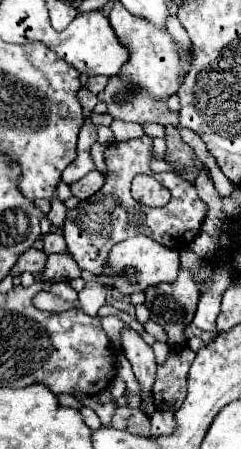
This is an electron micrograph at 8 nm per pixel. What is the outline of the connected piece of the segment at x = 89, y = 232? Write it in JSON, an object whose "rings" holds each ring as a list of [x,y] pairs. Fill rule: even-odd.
{"rings":[[[142,136],[138,140],[110,144],[106,150],[106,166],[108,166],[106,184],[102,186],[100,192],[96,192],[96,196],[92,196],[92,200],[84,200],[78,204],[78,208],[68,210],[68,218],[64,224],[64,236],[66,236],[70,256],[78,262],[82,270],[92,272],[94,276],[102,274],[110,248],[126,238],[144,234],[160,244],[166,244],[168,248],[186,250],[190,242],[196,238],[196,234],[200,232],[200,226],[208,212],[206,204],[200,200],[196,188],[188,184],[186,180],[182,180],[176,172],[154,174],[150,170],[150,158],[154,156],[150,152],[150,146],[152,146],[152,140],[148,136]],[[142,172],[152,172],[152,176],[156,176],[156,180],[168,186],[168,190],[172,192],[172,200],[164,208],[142,206],[140,202],[132,198],[130,194],[132,178]]]}

